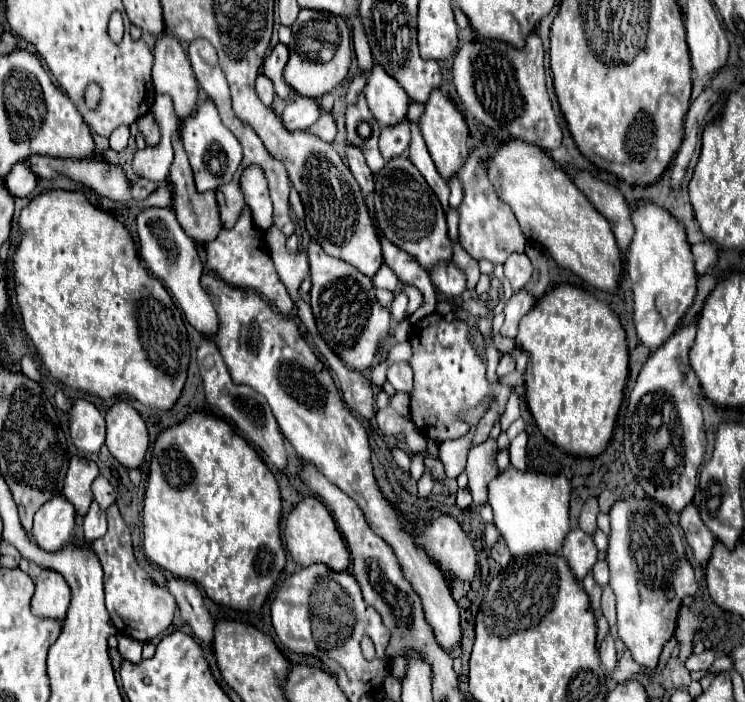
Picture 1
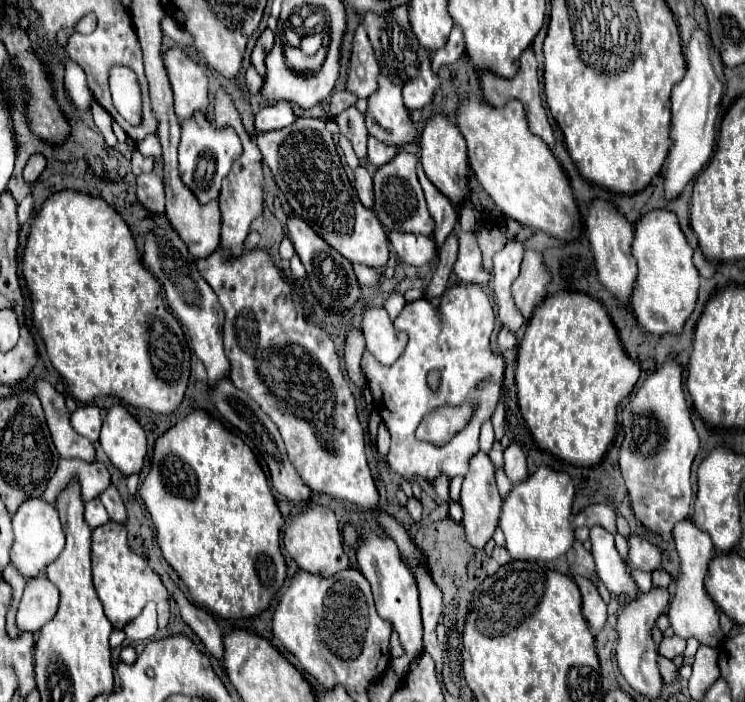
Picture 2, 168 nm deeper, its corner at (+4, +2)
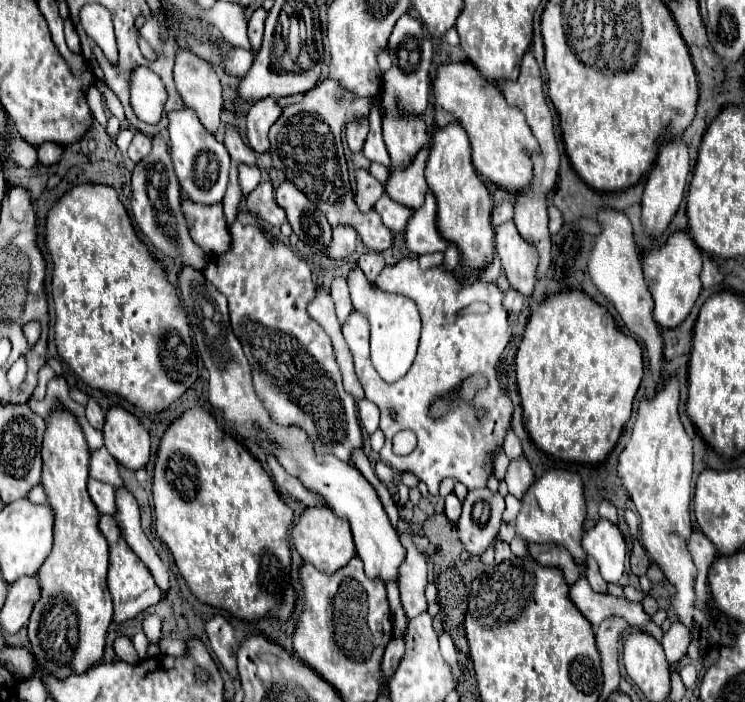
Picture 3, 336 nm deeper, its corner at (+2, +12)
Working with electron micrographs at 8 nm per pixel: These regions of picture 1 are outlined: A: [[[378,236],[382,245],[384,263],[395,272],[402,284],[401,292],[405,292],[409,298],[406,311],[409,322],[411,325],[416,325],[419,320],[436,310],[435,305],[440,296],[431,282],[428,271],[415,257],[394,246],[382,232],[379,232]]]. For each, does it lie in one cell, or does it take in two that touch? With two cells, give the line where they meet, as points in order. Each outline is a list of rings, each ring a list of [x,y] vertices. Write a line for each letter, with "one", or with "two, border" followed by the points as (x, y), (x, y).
A: two, border (401, 283), (403, 281), (411, 285), (422, 295), (420, 305), (408, 315)

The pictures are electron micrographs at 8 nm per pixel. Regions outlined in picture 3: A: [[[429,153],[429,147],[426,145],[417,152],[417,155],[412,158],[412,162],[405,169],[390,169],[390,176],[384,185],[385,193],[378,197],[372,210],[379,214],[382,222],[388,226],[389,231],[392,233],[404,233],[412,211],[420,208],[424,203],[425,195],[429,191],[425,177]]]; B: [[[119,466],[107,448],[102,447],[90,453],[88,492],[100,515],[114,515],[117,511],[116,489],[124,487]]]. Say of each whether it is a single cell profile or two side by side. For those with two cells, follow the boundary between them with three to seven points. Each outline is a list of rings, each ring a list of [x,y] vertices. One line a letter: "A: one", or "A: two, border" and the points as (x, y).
A: two, border (385, 194), (399, 203), (412, 210)
B: two, border (90, 478), (99, 479), (116, 488)

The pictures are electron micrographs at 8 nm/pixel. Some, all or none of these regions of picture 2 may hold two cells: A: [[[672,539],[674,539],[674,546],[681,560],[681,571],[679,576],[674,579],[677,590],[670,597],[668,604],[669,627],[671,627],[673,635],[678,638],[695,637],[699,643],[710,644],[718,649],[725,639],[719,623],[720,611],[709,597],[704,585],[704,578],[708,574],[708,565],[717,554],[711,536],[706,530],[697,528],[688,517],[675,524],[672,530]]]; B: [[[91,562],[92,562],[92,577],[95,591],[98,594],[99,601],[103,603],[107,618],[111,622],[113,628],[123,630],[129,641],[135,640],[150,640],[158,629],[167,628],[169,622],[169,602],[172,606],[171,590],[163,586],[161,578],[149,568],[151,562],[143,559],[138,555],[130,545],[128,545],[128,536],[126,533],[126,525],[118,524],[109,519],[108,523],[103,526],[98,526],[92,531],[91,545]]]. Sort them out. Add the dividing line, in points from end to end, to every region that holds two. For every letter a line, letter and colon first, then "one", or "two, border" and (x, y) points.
A: one
B: two, border (158, 628), (155, 606), (149, 602), (124, 630)

